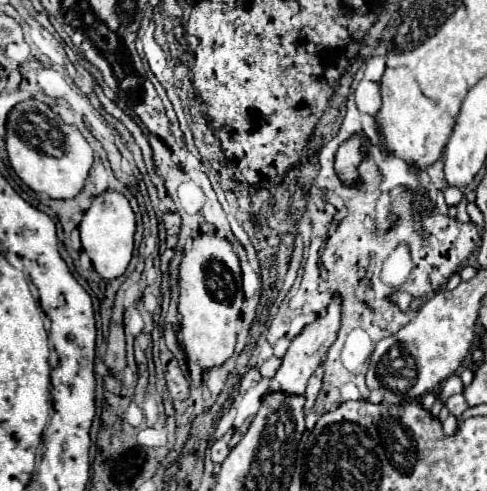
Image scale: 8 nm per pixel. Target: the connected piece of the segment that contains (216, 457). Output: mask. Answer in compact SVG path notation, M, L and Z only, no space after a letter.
M224 439L214 441L214 445L212 445L212 449L210 449L210 457L212 457L214 463L222 463L222 461L228 457L228 453L230 453L230 447L226 445Z

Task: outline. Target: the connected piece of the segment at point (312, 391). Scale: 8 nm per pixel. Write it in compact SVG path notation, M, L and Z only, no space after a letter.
M316 373L316 375L310 377L308 387L306 387L306 393L304 393L304 395L306 395L306 405L304 405L306 411L310 411L310 409L314 407L314 401L316 401L316 397L318 397L318 393L320 393L320 387L322 387L322 375Z

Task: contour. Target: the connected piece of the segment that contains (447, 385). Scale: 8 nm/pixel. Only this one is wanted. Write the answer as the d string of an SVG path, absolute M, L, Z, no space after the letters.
M450 375L444 383L442 383L442 401L446 401L450 395L454 393L464 393L464 383L460 379L460 375Z

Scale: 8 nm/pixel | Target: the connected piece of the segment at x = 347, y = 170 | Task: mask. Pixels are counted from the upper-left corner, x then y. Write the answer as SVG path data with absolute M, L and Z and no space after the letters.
M352 137L348 139L346 143L342 143L338 147L338 153L336 153L336 171L340 173L342 181L344 183L352 183L354 177L356 177L356 167L362 159L362 139L360 137Z

